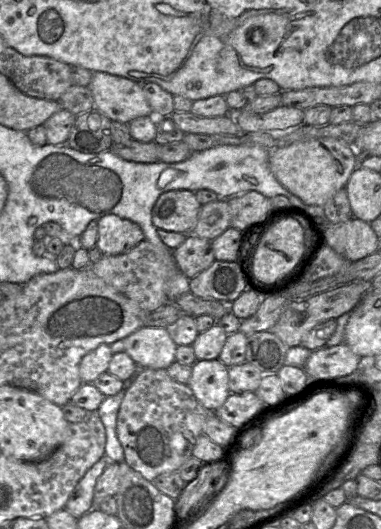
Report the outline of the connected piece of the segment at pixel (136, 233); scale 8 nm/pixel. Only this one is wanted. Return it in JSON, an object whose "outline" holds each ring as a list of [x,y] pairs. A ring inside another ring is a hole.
{"outline":[[[114,214],[98,220],[98,247],[104,255],[119,255],[128,252],[145,239],[136,223]]]}

